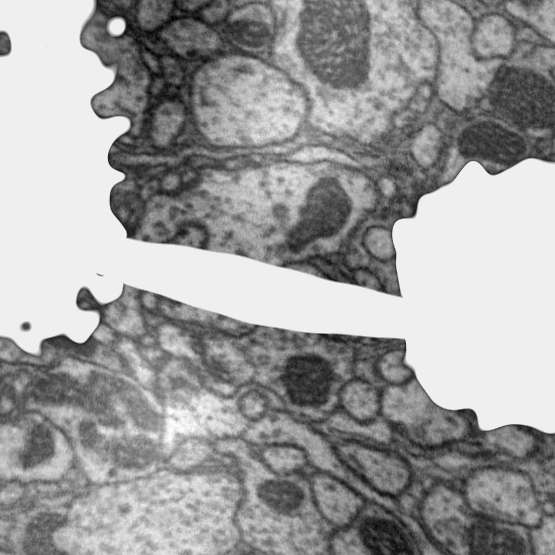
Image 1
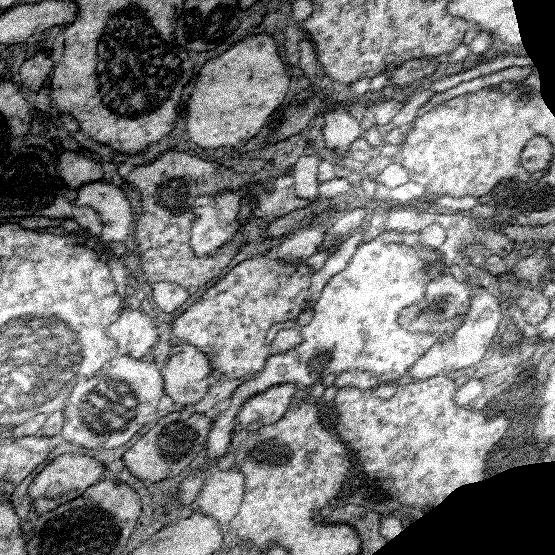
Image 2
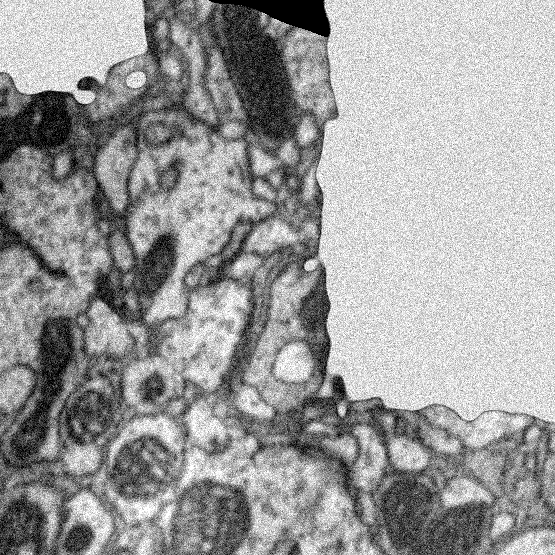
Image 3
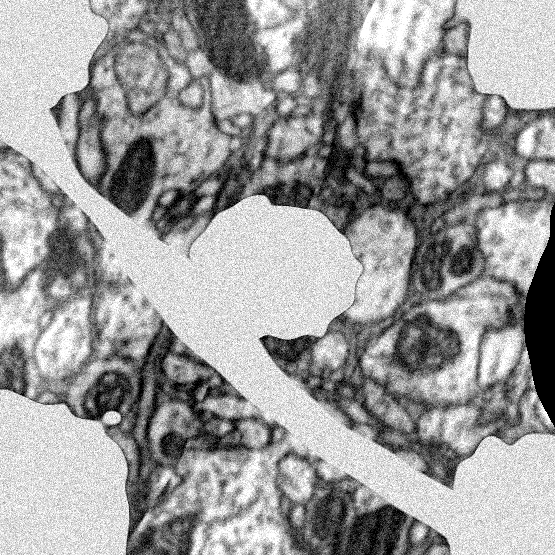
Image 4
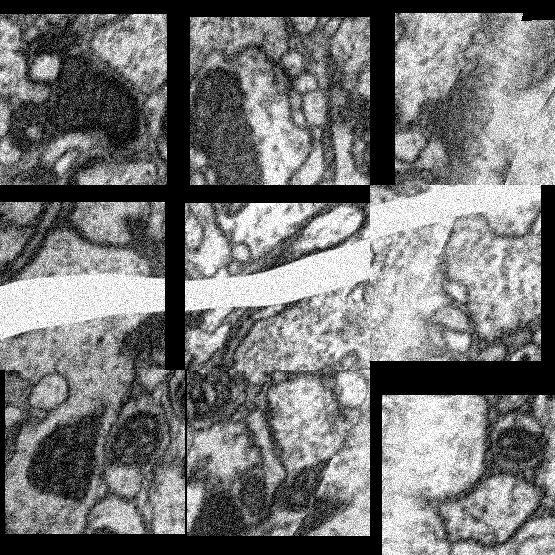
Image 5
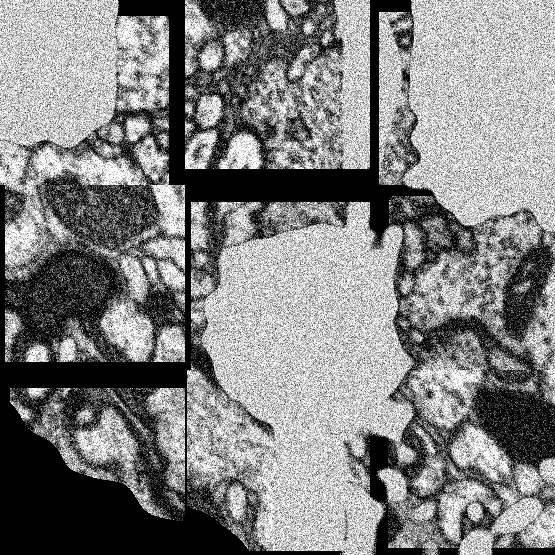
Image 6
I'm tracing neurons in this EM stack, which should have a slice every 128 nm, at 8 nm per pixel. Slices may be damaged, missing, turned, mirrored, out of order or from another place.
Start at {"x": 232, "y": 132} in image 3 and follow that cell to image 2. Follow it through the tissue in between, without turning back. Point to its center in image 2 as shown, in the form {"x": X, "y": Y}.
{"x": 433, "y": 236}

